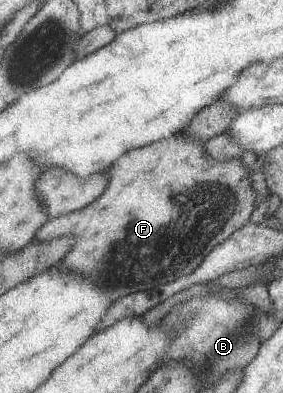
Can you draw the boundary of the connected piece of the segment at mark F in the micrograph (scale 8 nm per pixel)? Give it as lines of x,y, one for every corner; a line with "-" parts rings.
183,131
129,150
107,168
108,184
96,200
80,210
48,219
36,230
33,240
44,242
60,236
74,236
72,248
59,260
57,268
64,274
84,276
96,284
108,286
116,298
155,289
190,274
215,246
249,222
255,208
256,193
250,182
252,170
244,167
239,157
230,160
208,158
204,154
204,141
194,140

